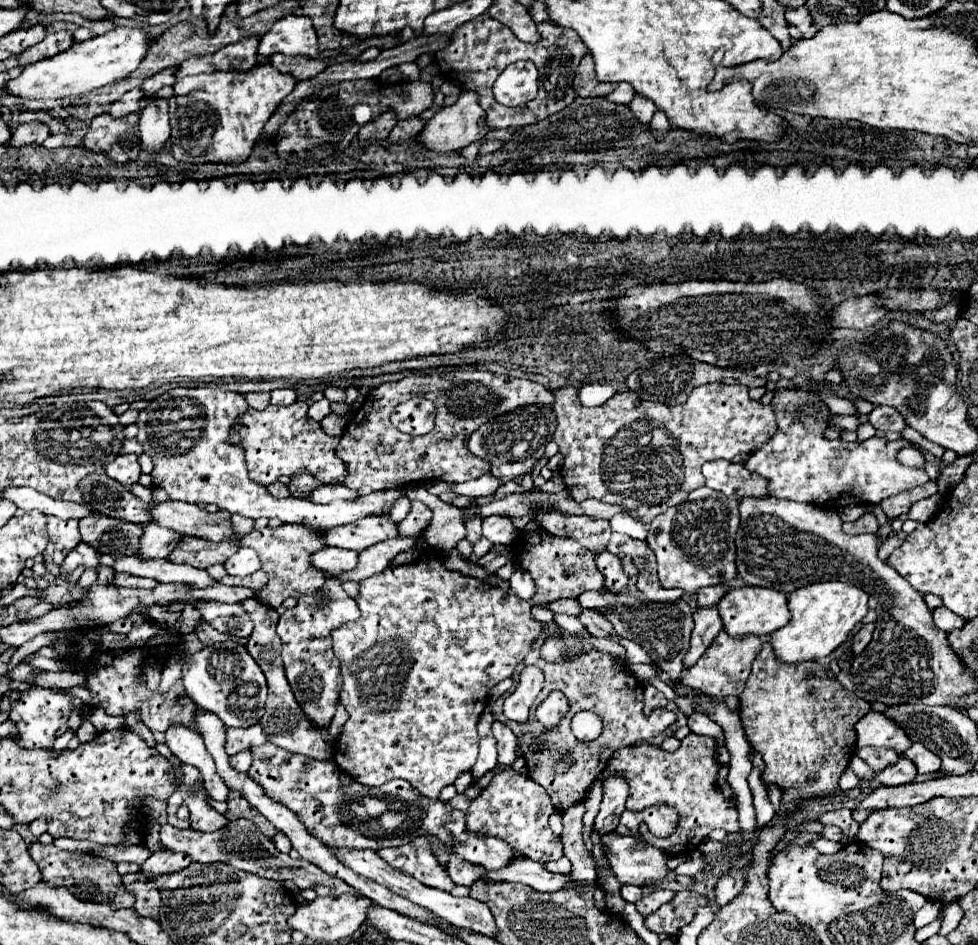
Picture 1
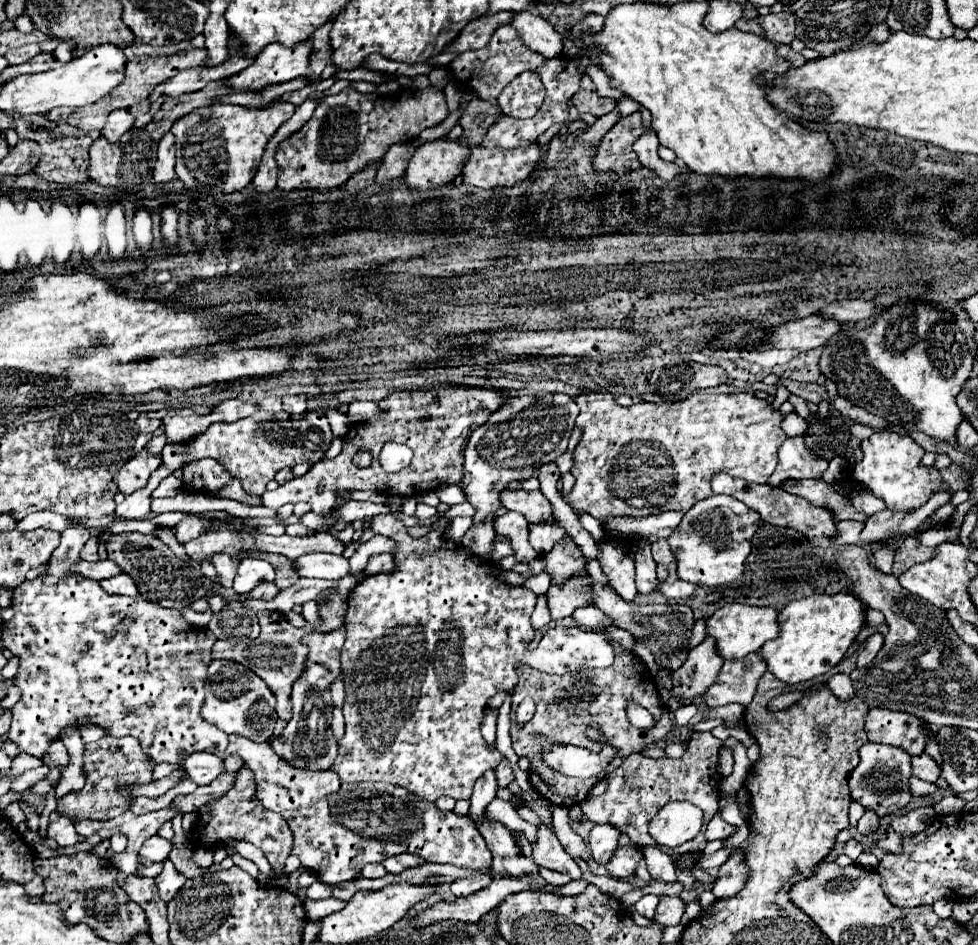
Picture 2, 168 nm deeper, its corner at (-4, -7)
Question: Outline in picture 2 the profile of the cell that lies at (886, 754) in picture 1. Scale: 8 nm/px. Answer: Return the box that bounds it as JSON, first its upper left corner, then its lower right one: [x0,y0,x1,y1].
[847,743,913,817]

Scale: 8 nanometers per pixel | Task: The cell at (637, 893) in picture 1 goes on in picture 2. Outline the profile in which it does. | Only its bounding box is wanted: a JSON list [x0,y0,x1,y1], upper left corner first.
[635,895,659,919]

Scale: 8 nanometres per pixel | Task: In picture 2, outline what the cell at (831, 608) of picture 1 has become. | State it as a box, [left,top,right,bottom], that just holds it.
[759,593,863,685]

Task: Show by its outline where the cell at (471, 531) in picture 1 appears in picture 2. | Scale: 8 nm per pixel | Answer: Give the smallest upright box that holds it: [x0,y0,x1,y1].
[461,393,579,523]

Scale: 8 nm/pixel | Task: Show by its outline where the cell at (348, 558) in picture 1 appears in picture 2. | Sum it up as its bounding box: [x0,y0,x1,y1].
[293,553,349,579]

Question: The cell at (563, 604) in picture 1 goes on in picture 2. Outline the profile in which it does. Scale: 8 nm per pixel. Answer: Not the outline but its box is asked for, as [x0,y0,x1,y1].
[573,605,615,629]

